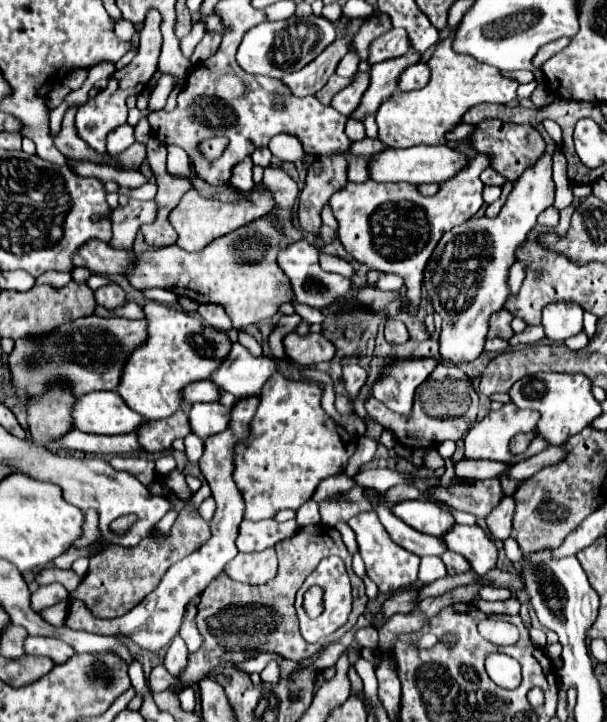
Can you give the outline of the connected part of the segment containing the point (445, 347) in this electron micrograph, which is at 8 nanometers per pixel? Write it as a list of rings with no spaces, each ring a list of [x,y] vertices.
[[[546,153],[514,183],[512,193],[494,219],[470,217],[466,223],[444,233],[438,241],[424,269],[424,287],[434,311],[442,317],[440,355],[444,361],[460,365],[474,361],[484,351],[488,319],[494,311],[504,307],[510,295],[508,271],[516,261],[516,251],[536,227],[536,217],[554,203],[554,187],[552,157]]]

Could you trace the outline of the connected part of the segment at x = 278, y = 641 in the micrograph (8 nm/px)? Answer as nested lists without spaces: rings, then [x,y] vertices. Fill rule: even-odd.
[[[322,523],[302,527],[294,537],[276,543],[276,553],[280,557],[278,573],[266,585],[238,583],[238,581],[232,581],[228,575],[222,573],[200,595],[196,623],[198,623],[198,631],[204,637],[204,645],[202,645],[200,651],[196,651],[188,657],[188,667],[186,667],[184,675],[180,677],[182,681],[186,681],[186,683],[200,681],[212,669],[216,669],[218,665],[222,665],[226,661],[232,661],[236,657],[236,647],[248,647],[246,639],[254,641],[254,645],[252,645],[254,655],[268,651],[268,653],[282,655],[284,659],[304,661],[304,659],[316,655],[320,651],[320,647],[326,647],[328,643],[338,641],[346,631],[350,631],[352,619],[358,617],[360,613],[364,613],[366,603],[368,603],[368,597],[364,593],[364,583],[352,571],[352,555],[348,553],[338,529],[326,527]],[[328,555],[338,555],[346,563],[346,571],[348,571],[348,577],[352,581],[352,595],[354,595],[352,619],[344,627],[334,631],[330,637],[326,637],[324,641],[320,641],[316,645],[308,645],[302,639],[300,629],[298,629],[294,597],[296,597],[296,591],[302,587],[304,579],[310,575],[310,571],[314,571],[314,567],[322,561],[322,557],[328,557]],[[242,639],[244,639],[244,643],[236,643],[236,641],[242,641]]]

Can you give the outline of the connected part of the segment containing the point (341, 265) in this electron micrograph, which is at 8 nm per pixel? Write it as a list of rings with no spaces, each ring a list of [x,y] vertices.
[[[321,252],[319,255],[319,261],[320,266],[325,271],[337,273],[347,278],[351,278],[355,274],[351,262],[344,258],[327,255]]]

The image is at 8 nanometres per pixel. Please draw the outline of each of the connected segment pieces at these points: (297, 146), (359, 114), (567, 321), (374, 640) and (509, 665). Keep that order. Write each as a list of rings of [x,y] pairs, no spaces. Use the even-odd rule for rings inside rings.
[[[280,134],[271,139],[268,145],[272,155],[282,162],[296,162],[305,156],[300,140],[290,134]]]
[[[408,51],[406,55],[398,57],[398,59],[388,59],[382,63],[374,63],[372,71],[370,71],[370,87],[366,89],[362,103],[358,107],[358,111],[354,111],[354,119],[362,121],[364,115],[368,113],[376,113],[378,107],[382,105],[384,99],[388,99],[398,85],[398,79],[402,75],[402,71],[414,63],[420,61],[420,53],[416,51]]]
[[[552,303],[542,311],[542,327],[546,337],[554,343],[562,343],[582,331],[582,307],[574,303]]]
[[[362,627],[354,633],[354,641],[358,647],[376,647],[378,645],[378,633],[372,627]]]
[[[498,653],[488,655],[486,671],[490,679],[504,689],[514,689],[521,682],[521,666],[518,661],[508,655],[498,655]]]

